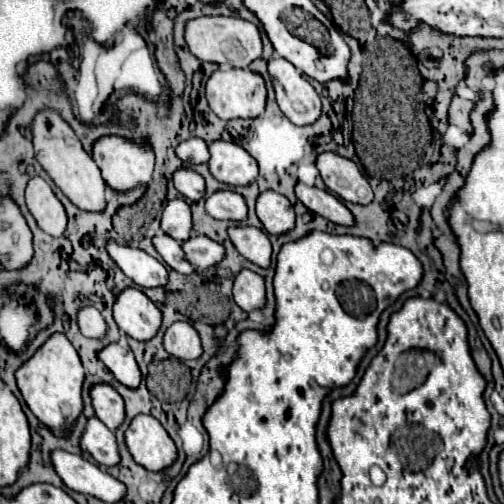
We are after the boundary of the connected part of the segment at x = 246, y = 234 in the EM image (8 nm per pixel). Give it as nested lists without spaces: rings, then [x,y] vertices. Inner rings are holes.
[[[236,225],[236,227],[228,227],[228,237],[238,249],[238,253],[244,255],[248,261],[260,267],[270,265],[272,245],[268,241],[268,235],[262,229],[252,227],[252,225],[246,225],[246,227]]]

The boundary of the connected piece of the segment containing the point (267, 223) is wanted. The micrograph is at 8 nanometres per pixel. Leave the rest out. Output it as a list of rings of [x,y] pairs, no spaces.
[[[262,191],[256,199],[256,215],[264,229],[272,235],[282,235],[294,227],[294,207],[290,211],[290,201],[276,191]]]

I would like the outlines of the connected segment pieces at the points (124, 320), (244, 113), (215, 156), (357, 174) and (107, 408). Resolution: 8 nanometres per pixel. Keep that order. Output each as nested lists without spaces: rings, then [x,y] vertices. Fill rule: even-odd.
[[[126,287],[116,295],[112,313],[116,325],[138,341],[152,339],[162,321],[160,309],[136,287]]]
[[[216,69],[206,81],[206,101],[220,119],[258,117],[266,105],[264,79],[244,69]]]
[[[216,139],[208,145],[210,173],[226,185],[248,185],[258,175],[258,165],[240,145],[224,139]]]
[[[324,151],[316,157],[316,167],[326,187],[344,201],[368,205],[374,199],[374,193],[366,177],[354,161],[340,157],[332,151]]]
[[[96,383],[90,389],[90,399],[96,417],[114,431],[124,421],[124,401],[108,383]]]

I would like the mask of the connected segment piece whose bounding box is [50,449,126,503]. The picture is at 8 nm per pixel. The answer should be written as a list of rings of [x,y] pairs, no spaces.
[[[62,449],[50,451],[50,461],[58,477],[72,491],[98,497],[106,503],[116,503],[126,495],[126,487],[102,471],[98,465],[90,463],[80,453],[68,453]]]

